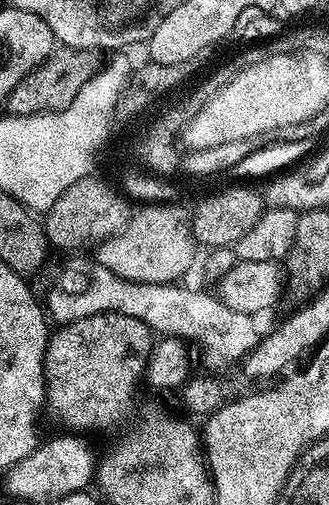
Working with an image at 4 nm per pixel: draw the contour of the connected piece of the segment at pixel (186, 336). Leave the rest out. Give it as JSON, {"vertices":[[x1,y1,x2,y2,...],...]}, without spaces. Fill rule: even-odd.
{"vertices":[[130,283,130,286,122,286,122,290,130,290,130,302,126,302,126,294,120,296,122,315,130,310,130,318,136,319,138,306,142,306,141,322,155,335,194,342,200,348,201,364,210,369,207,371,218,372,214,370,239,363,258,343,260,331,256,328,256,320,251,315,228,308,217,295,209,291,194,291,175,283,142,284,142,290],[138,294,142,294,142,298,138,298],[146,306,154,306,154,314,146,314]]}

